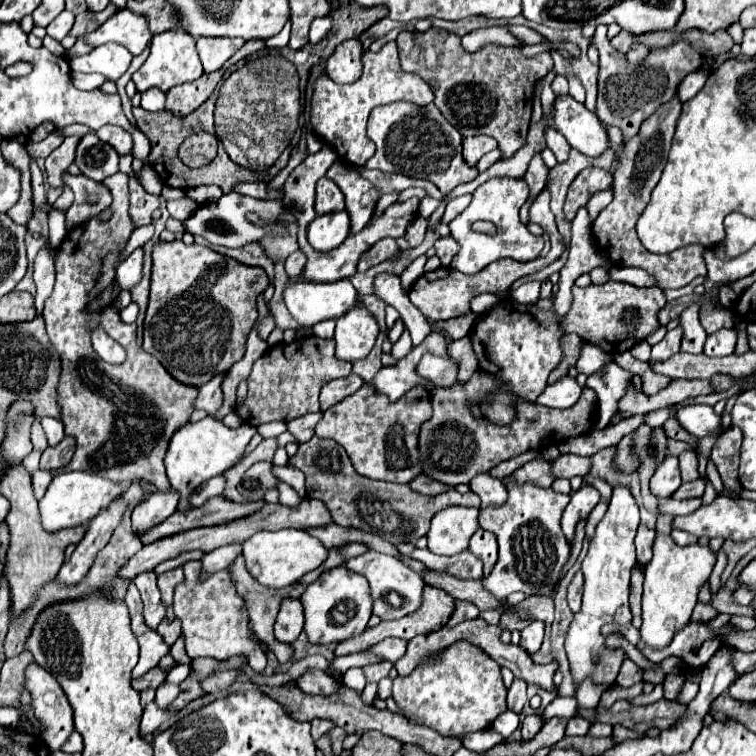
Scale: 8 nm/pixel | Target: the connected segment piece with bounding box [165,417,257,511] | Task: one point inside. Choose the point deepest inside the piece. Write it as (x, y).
(199, 451)

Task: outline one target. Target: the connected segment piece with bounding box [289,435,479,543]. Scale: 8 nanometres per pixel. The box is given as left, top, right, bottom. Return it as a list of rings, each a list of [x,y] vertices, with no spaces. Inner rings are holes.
[[[313,435],[307,443],[301,443],[297,455],[291,457],[289,463],[305,473],[307,497],[311,493],[311,499],[325,501],[325,507],[329,509],[333,523],[355,527],[367,533],[373,531],[389,543],[393,541],[415,543],[419,537],[427,535],[431,517],[445,507],[451,505],[479,507],[479,499],[471,491],[459,495],[455,489],[449,489],[447,493],[441,493],[437,497],[427,497],[415,493],[409,485],[399,485],[399,483],[389,485],[389,483],[365,479],[353,471],[353,465],[349,463],[349,457],[345,455],[345,449],[339,443],[329,439],[319,439],[317,435]]]

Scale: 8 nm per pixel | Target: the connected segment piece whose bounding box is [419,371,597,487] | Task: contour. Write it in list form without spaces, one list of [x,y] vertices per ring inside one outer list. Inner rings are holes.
[[[475,371],[471,381],[465,385],[453,385],[449,391],[435,389],[431,395],[433,403],[433,417],[421,427],[419,435],[419,451],[425,463],[425,471],[429,477],[445,483],[445,485],[459,485],[469,483],[473,475],[489,471],[491,467],[499,465],[505,459],[517,457],[529,449],[545,449],[549,445],[559,445],[569,437],[585,435],[593,429],[595,421],[595,407],[597,397],[591,389],[585,387],[583,397],[571,409],[549,409],[537,403],[517,403],[517,419],[509,427],[493,427],[487,419],[475,419],[471,415],[467,399],[483,399],[491,395],[497,387],[497,381],[491,375],[481,375]]]

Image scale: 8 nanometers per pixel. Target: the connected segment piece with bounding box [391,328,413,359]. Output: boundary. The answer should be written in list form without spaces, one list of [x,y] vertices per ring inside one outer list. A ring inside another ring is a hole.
[[[405,328],[397,343],[392,345],[391,356],[395,359],[405,357],[413,348],[409,331]]]

